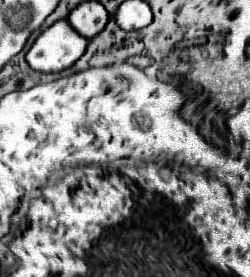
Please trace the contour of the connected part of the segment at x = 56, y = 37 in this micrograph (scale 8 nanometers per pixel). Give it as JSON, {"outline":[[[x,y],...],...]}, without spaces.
{"outline":[[[61,19],[35,39],[25,59],[35,71],[57,73],[71,67],[85,53],[85,49],[87,39],[73,31],[67,19]]]}

